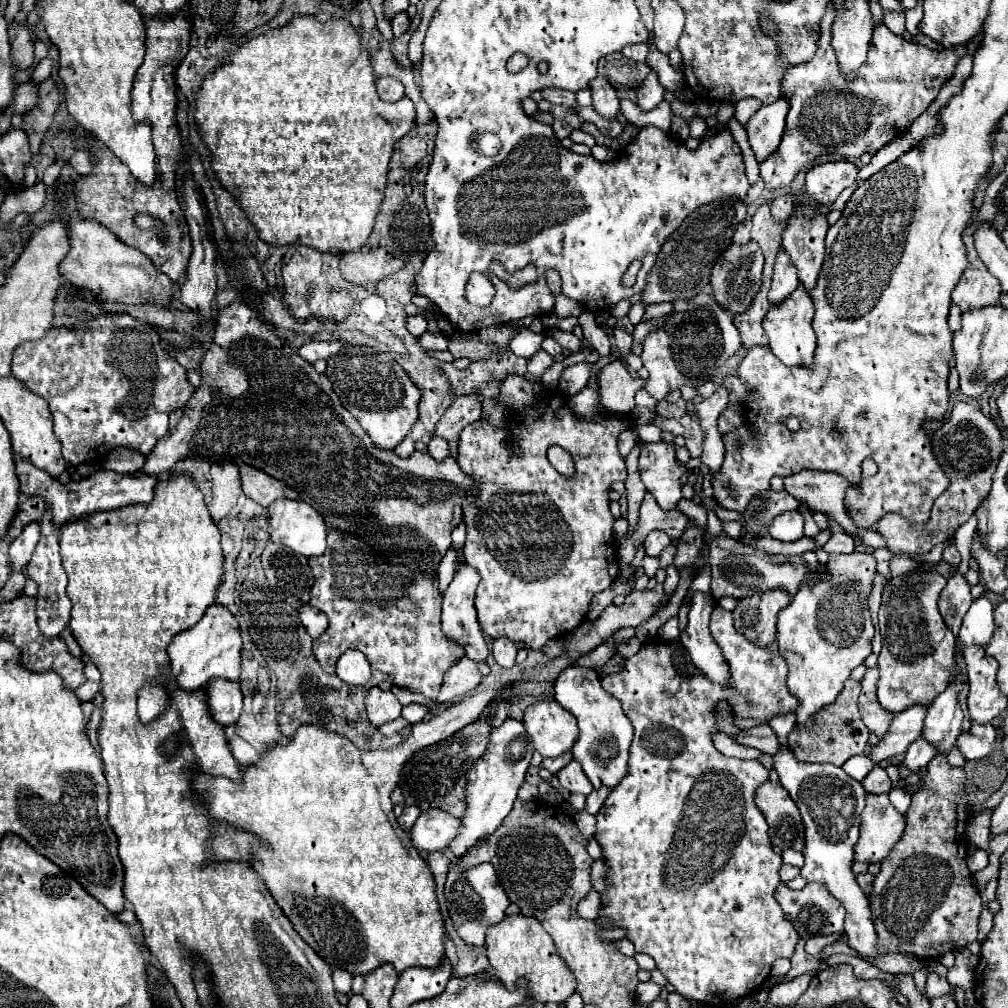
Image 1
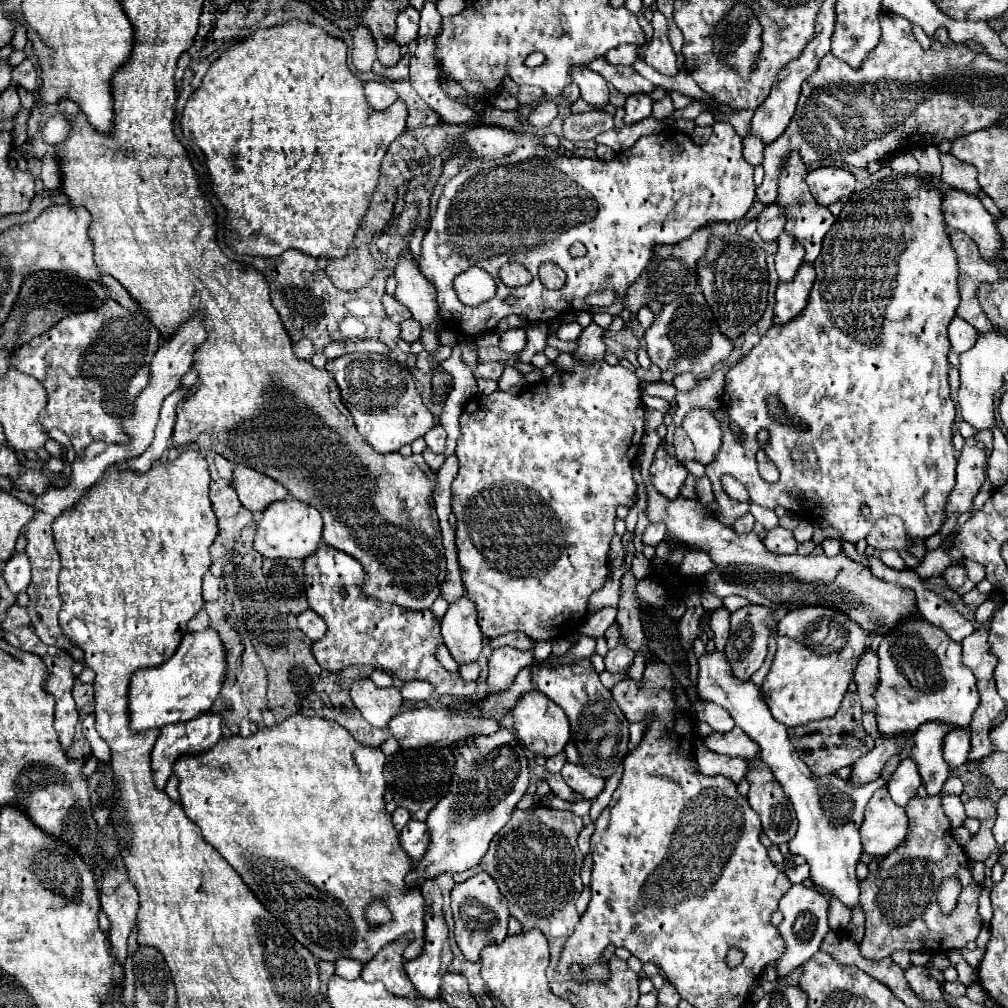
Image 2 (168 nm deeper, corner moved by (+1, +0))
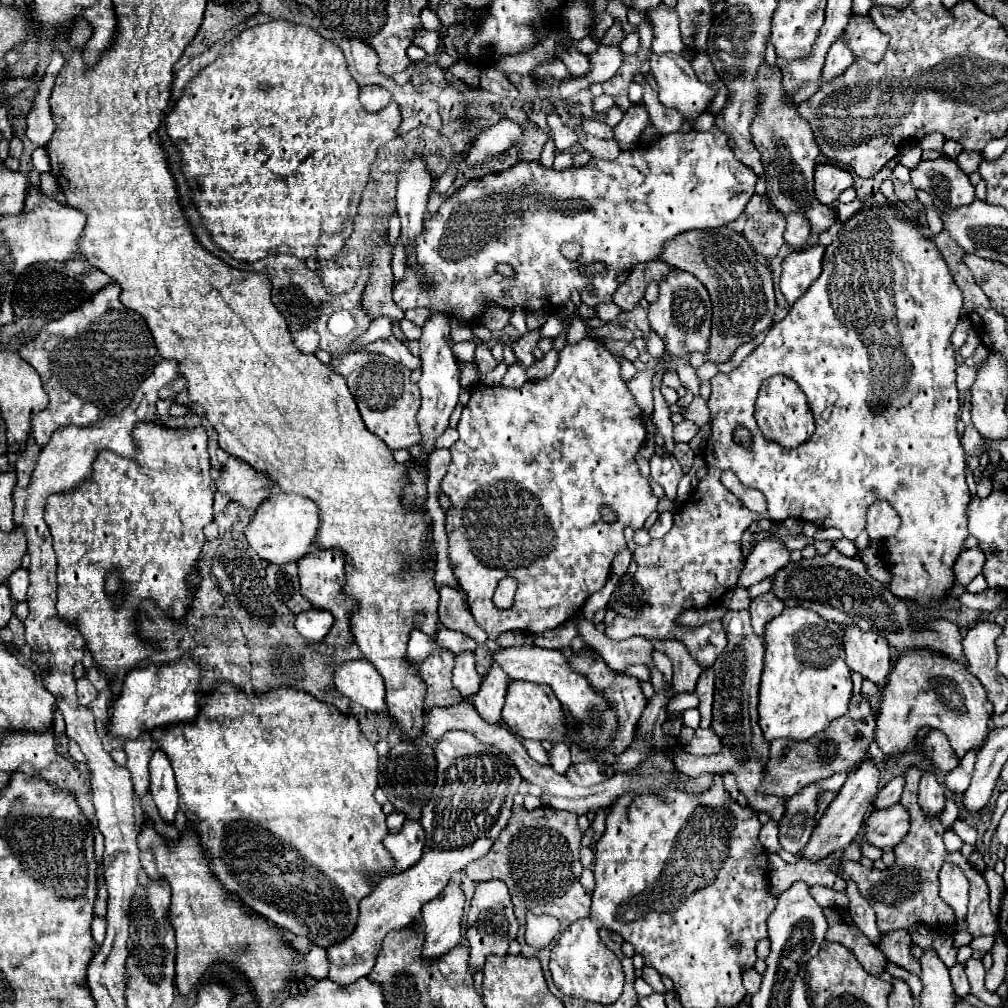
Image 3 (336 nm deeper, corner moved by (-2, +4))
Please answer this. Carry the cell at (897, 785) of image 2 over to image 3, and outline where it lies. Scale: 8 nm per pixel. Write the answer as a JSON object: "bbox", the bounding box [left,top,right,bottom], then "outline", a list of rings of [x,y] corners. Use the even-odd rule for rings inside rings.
{"bbox":[874,776,906,810],"outline":[[[900,776],[900,778],[894,778],[892,782],[888,782],[876,796],[876,802],[874,802],[874,808],[876,810],[882,810],[882,808],[890,808],[894,804],[900,802],[900,794],[902,794],[902,788],[904,788],[904,782],[906,778]]]}

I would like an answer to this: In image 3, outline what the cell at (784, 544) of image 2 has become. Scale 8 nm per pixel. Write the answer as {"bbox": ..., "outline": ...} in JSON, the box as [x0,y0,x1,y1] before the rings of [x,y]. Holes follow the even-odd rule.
{"bbox":[738,538,790,588],"outline":[[[766,538],[758,542],[752,554],[746,558],[744,570],[740,572],[738,584],[740,588],[750,588],[756,582],[762,582],[768,576],[774,576],[780,568],[784,568],[790,560],[790,552],[776,538]]]}

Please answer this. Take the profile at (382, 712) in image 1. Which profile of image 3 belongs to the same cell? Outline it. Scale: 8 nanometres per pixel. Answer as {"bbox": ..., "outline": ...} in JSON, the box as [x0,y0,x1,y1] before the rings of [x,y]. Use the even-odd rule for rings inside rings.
{"bbox":[334,658,386,712],"outline":[[[364,658],[340,664],[340,668],[334,672],[334,686],[342,696],[368,708],[370,712],[386,710],[384,680]]]}

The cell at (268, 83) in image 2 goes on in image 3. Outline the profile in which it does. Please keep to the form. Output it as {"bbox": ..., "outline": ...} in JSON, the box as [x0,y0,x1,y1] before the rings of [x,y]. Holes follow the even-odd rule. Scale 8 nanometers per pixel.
{"bbox":[166,20,400,262],"outline":[[[272,20],[240,32],[234,40],[230,40],[220,50],[218,58],[212,64],[208,64],[196,78],[192,78],[186,84],[182,98],[166,116],[166,132],[172,140],[184,140],[190,148],[190,152],[182,152],[184,156],[182,174],[186,176],[188,186],[192,190],[192,204],[200,212],[200,222],[220,250],[228,252],[232,258],[240,262],[256,262],[274,254],[290,254],[300,260],[306,260],[306,258],[330,260],[342,250],[346,238],[352,232],[352,222],[360,204],[362,190],[368,182],[370,166],[376,158],[376,152],[382,144],[396,138],[396,130],[400,124],[400,106],[396,102],[390,102],[390,106],[386,106],[382,114],[370,114],[360,104],[358,90],[360,90],[358,84],[348,72],[346,58],[336,44],[324,40],[310,26],[298,26],[286,20]]]}

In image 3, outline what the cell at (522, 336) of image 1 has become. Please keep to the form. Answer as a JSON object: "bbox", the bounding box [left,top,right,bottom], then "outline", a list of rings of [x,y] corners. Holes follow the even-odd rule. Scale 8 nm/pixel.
{"bbox":[510,308,528,334],"outline":[[[514,308],[512,312],[510,312],[510,324],[520,332],[520,334],[524,334],[528,328],[526,328],[526,312],[524,312],[524,308]]]}

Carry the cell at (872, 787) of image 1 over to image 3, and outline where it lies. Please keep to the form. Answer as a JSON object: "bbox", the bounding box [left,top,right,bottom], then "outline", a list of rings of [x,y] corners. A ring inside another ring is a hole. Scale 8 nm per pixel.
{"bbox":[876,650,992,760],"outline":[[[910,650],[900,656],[888,678],[878,716],[876,744],[886,756],[898,758],[914,742],[918,730],[936,728],[946,734],[958,760],[962,760],[966,752],[984,746],[990,732],[988,720],[992,718],[992,712],[984,686],[966,666],[930,650]]]}

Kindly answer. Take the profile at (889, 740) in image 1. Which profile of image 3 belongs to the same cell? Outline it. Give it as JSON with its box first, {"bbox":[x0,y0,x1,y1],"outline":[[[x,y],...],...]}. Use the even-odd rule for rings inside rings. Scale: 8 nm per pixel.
{"bbox":[800,762,880,862],"outline":[[[862,762],[858,766],[858,770],[848,776],[848,780],[842,786],[838,798],[828,806],[828,810],[818,820],[818,826],[814,828],[806,848],[800,850],[800,858],[806,858],[810,862],[820,862],[826,856],[834,854],[836,850],[844,850],[856,838],[856,834],[860,832],[860,826],[864,822],[864,816],[872,808],[874,796],[878,792],[878,780],[880,780],[878,768],[874,764],[870,764],[870,762]]]}

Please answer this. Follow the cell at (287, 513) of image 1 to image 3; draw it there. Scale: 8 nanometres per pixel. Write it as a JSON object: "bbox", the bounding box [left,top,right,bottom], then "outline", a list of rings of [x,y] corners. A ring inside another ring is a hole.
{"bbox":[244,492,318,564],"outline":[[[272,492],[270,496],[272,498],[266,498],[260,504],[260,508],[256,508],[252,522],[244,528],[244,536],[248,544],[256,550],[256,554],[266,562],[272,564],[298,562],[312,550],[318,530],[318,508],[304,496],[284,492]]]}

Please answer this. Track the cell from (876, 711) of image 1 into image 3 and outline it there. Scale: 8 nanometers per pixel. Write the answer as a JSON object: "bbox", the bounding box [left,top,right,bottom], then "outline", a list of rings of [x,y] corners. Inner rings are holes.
{"bbox":[842,626,890,686],"outline":[[[848,626],[842,644],[850,670],[860,672],[876,686],[886,684],[890,672],[890,646],[884,636],[874,630],[864,632],[858,626]]]}

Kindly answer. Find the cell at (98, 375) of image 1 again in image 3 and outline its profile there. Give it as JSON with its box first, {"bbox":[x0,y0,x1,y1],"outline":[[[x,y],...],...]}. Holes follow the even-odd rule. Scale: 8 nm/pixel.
{"bbox":[20,282,158,446],"outline":[[[116,282],[106,284],[100,292],[96,292],[96,296],[92,296],[92,300],[86,300],[80,308],[68,312],[68,316],[62,316],[60,320],[48,322],[32,342],[20,346],[20,356],[40,374],[42,386],[50,398],[48,406],[32,418],[32,436],[38,446],[46,446],[52,432],[60,426],[88,426],[102,420],[118,404],[130,402],[136,388],[140,386],[140,380],[152,374],[152,366],[156,364],[158,354],[154,338],[144,318],[134,310],[128,310],[118,296],[120,286]]]}

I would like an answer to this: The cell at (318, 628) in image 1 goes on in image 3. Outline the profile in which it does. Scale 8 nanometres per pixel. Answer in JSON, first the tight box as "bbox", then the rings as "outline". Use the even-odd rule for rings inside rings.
{"bbox":[296,608,334,642],"outline":[[[310,608],[306,612],[296,614],[296,630],[310,642],[322,642],[324,636],[328,636],[332,624],[334,624],[334,616],[328,610],[320,610],[320,608]]]}

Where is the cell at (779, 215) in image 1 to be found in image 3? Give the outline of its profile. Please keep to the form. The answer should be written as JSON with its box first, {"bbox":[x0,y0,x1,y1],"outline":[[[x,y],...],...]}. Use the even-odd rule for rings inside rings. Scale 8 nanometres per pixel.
{"bbox":[742,212,786,258],"outline":[[[764,212],[746,220],[742,236],[748,240],[748,244],[758,256],[774,258],[784,244],[784,228],[786,220],[782,212]]]}

